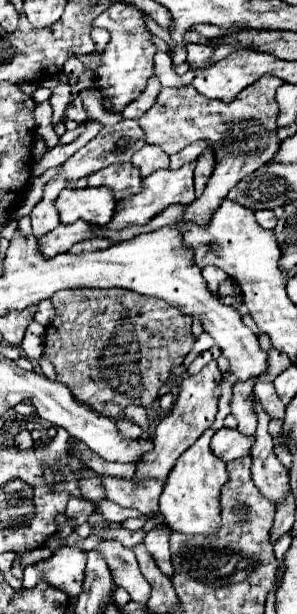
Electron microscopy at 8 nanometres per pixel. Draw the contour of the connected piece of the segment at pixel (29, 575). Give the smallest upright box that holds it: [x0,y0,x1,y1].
[23,546,87,598]

